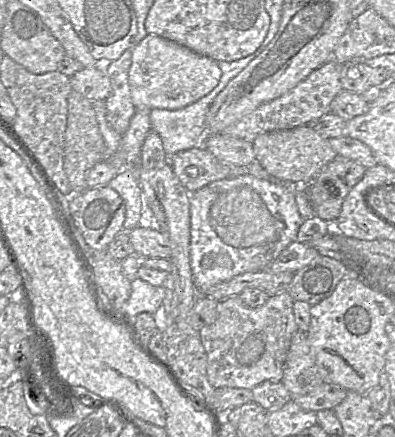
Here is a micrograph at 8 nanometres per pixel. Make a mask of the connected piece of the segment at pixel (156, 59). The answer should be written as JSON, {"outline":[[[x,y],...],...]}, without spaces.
{"outline":[[[147,34],[133,47],[128,79],[136,109],[176,110],[208,94],[217,86],[221,75],[215,60],[156,34]]]}

